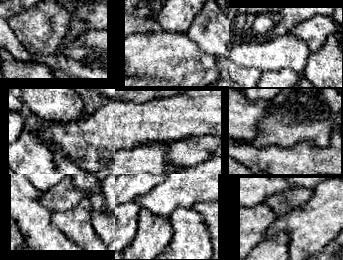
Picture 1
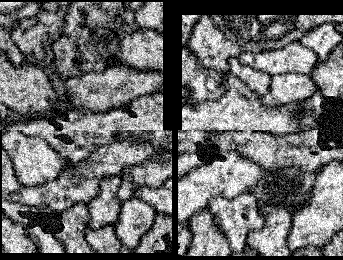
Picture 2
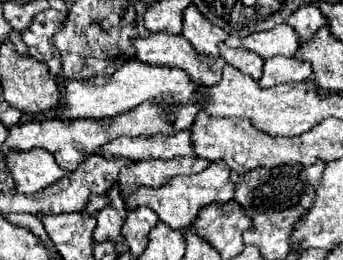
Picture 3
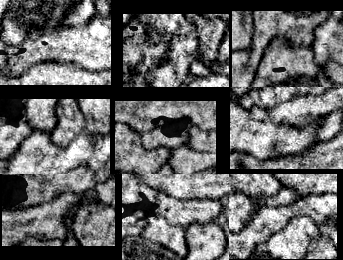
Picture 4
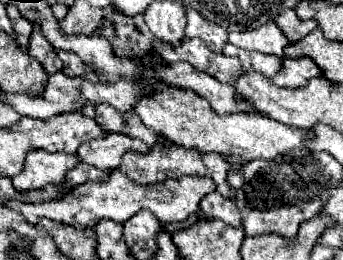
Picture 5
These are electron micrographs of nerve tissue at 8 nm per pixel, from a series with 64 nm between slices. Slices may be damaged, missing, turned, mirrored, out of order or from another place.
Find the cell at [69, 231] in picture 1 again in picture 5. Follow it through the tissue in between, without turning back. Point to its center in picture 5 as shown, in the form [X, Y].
[81, 245]

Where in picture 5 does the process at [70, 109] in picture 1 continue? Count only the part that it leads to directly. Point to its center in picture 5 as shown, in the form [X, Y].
[15, 72]

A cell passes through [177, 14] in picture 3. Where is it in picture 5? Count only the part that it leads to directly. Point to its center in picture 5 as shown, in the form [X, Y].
[166, 20]

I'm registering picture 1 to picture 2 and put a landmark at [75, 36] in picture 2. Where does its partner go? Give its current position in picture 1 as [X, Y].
[77, 30]

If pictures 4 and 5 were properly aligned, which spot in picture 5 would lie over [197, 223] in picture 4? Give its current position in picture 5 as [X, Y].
[170, 35]

